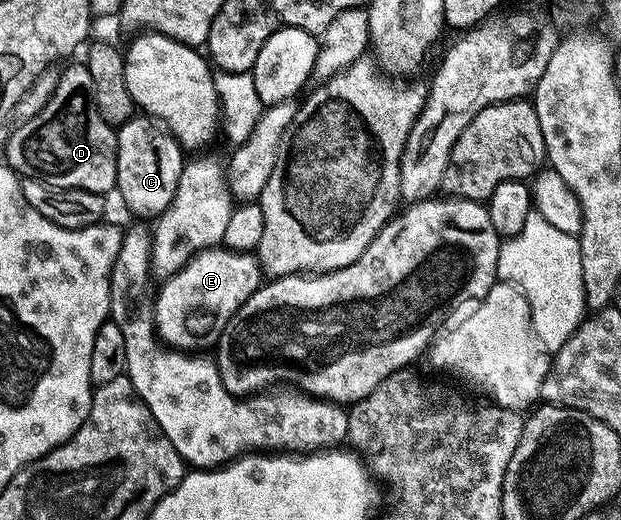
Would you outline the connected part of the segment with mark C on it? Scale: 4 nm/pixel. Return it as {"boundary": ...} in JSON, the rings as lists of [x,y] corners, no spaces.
{"boundary":[[[133,114],[132,118],[127,119],[116,131],[116,191],[121,201],[134,214],[141,215],[144,219],[155,220],[168,208],[170,201],[174,201],[174,189],[178,189],[178,177],[182,177],[185,162],[186,155],[180,142],[163,123],[150,115]]]}

